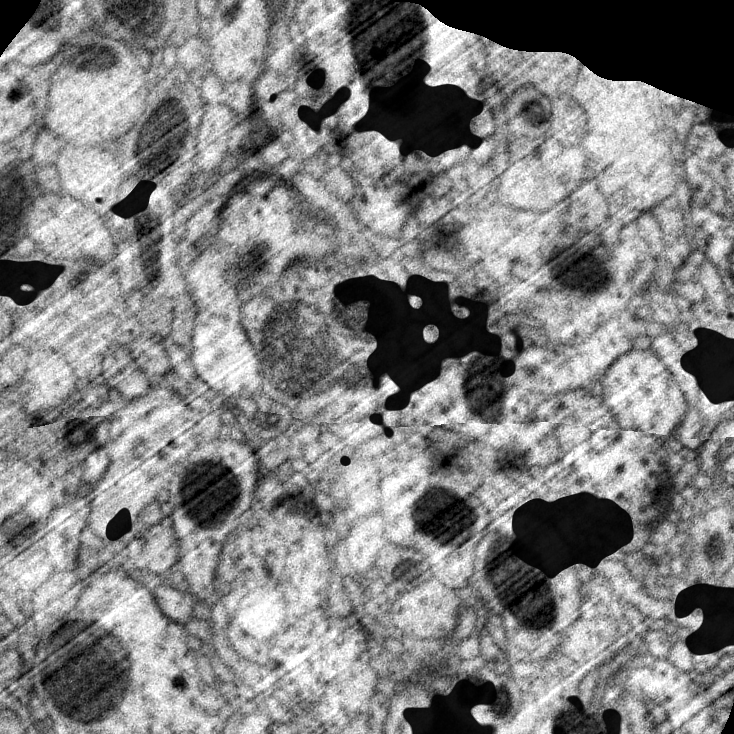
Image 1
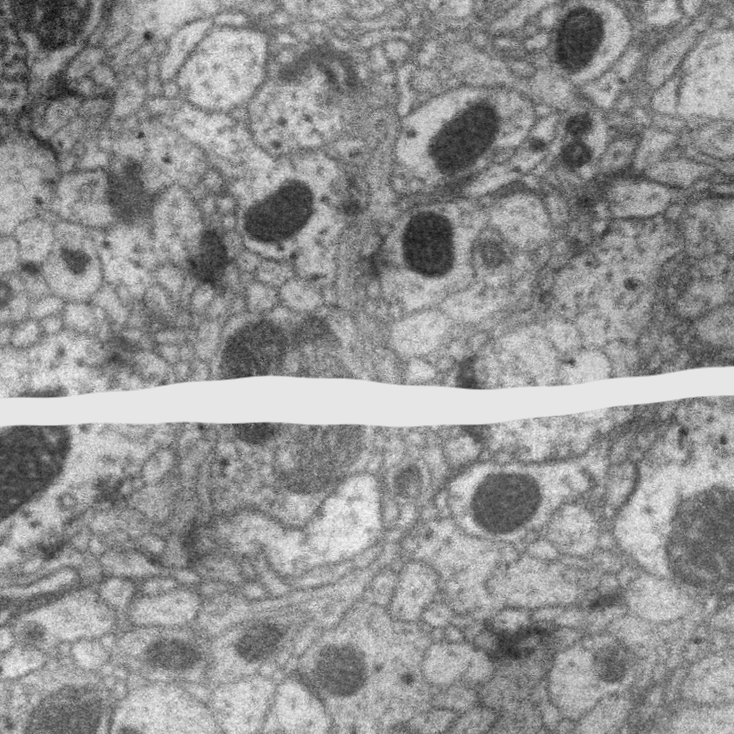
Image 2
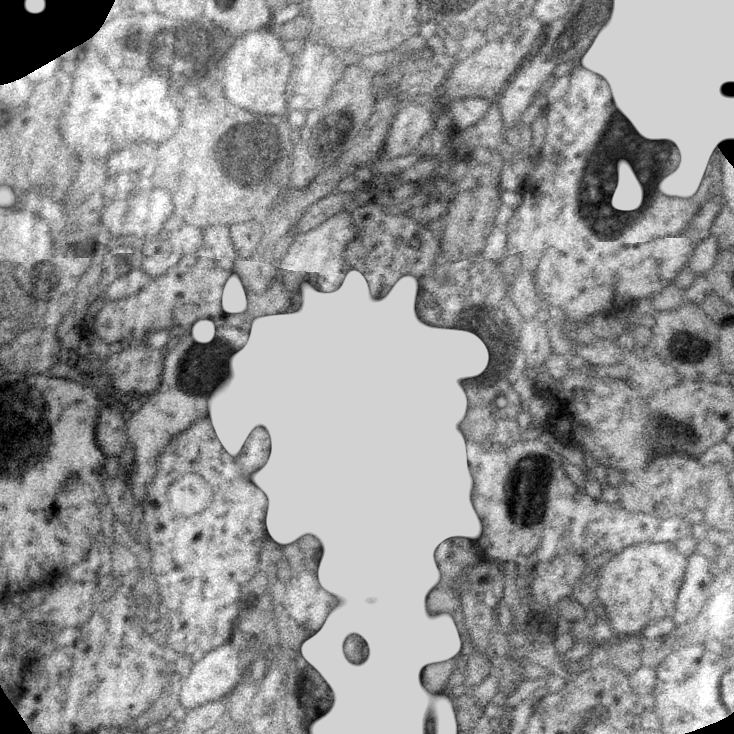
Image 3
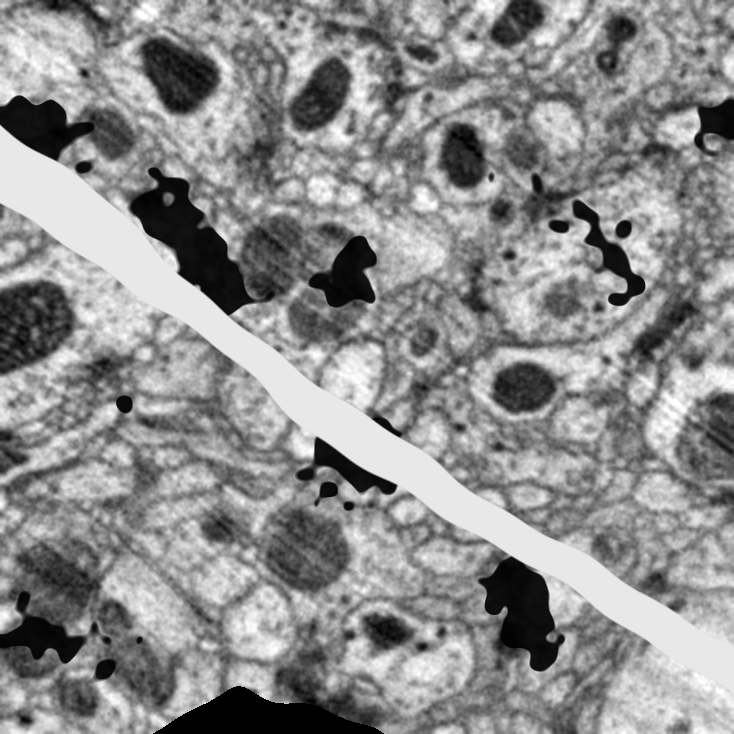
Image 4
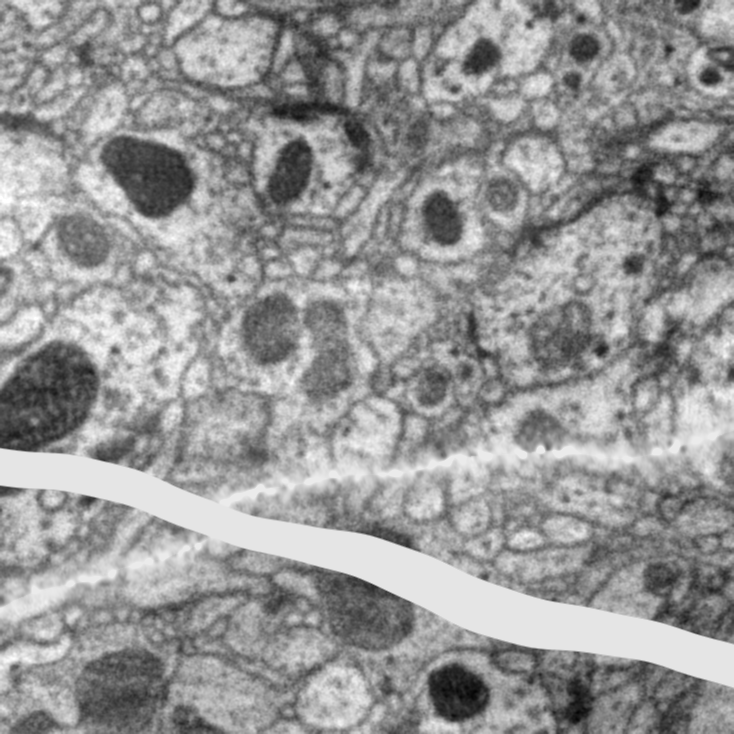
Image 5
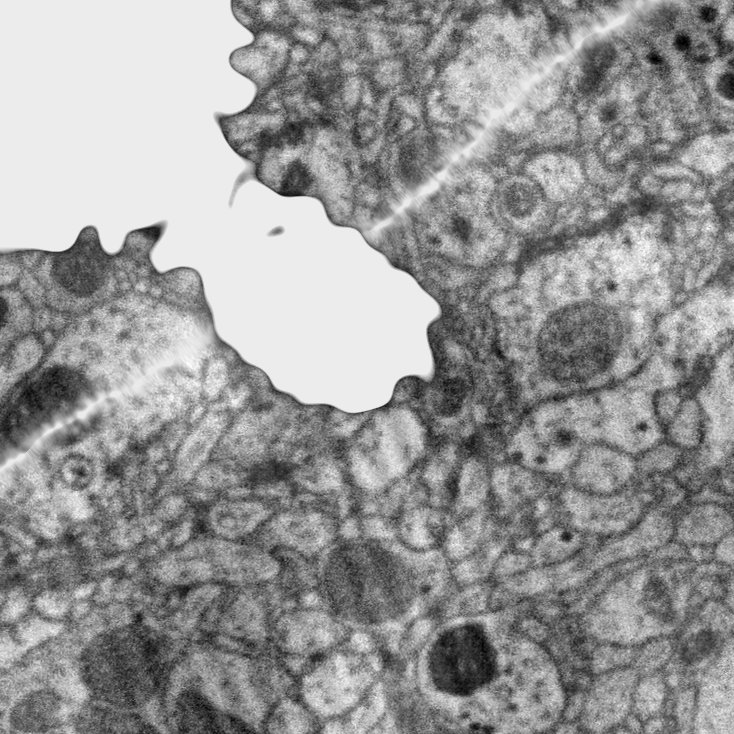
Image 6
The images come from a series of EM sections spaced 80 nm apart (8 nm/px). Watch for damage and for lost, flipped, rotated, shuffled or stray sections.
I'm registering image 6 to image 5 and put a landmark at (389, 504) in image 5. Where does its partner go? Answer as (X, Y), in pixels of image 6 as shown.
(382, 526)

